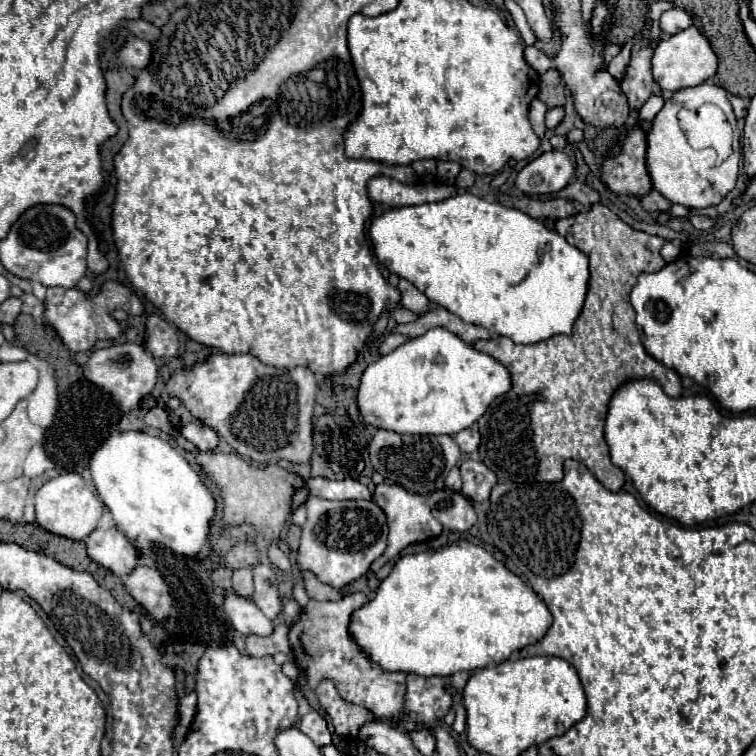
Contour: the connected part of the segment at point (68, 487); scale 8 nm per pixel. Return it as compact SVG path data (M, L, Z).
M66 472L66 474L60 474L60 476L48 480L36 492L34 504L36 504L36 522L42 528L46 528L48 532L66 536L70 540L82 540L90 532L94 532L94 528L98 526L98 520L102 518L102 512L104 512L104 504L98 498L94 484L90 480L84 480L76 472Z

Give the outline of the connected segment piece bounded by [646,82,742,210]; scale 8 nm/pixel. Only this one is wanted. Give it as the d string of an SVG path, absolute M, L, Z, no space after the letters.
M704 82L704 84L698 84L694 88L684 88L684 90L674 92L674 96L670 100L666 100L664 108L652 120L652 128L648 132L646 166L648 166L648 174L652 178L654 188L664 198L668 198L672 204L682 204L682 206L692 208L692 210L716 206L722 202L722 198L736 186L738 166L740 166L740 156L742 156L740 150L734 150L730 154L730 158L726 158L720 166L710 166L710 160L702 152L690 148L690 144L686 142L686 136L680 128L678 110L680 108L698 108L704 102L718 104L724 110L726 118L736 118L728 92L722 86Z

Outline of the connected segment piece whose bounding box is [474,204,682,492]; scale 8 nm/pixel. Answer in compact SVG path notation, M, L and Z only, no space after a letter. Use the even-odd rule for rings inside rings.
M594 204L592 210L586 214L576 214L558 220L556 230L572 246L576 246L590 258L590 288L586 304L574 324L572 338L558 334L552 336L550 340L528 346L516 346L510 338L504 336L474 342L476 350L496 358L512 374L512 390L502 398L496 398L494 404L486 410L486 414L478 420L482 436L480 456L482 462L498 476L500 482L560 482L564 478L562 472L564 460L574 458L582 462L606 490L618 492L624 484L624 472L612 464L608 444L604 440L604 420L608 414L610 398L622 384L638 378L648 378L658 382L668 396L682 396L680 376L674 370L664 368L644 350L634 324L636 312L628 300L628 294L638 282L638 276L642 272L658 272L666 266L666 262L660 256L664 240L630 228L602 204Z

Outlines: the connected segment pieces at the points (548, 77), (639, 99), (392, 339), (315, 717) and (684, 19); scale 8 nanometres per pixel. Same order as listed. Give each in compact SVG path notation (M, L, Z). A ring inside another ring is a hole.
M548 70L546 74L542 74L538 98L540 98L548 108L556 108L556 106L564 106L564 104L566 104L564 86L562 86L562 78L560 78L558 70Z
M642 46L632 52L626 76L620 80L620 90L628 98L630 110L640 110L650 96L662 96L662 88L652 78L654 46Z
M390 334L380 346L378 346L378 350L380 350L380 354L390 354L390 352L394 352L398 346L402 346L404 342L408 342L410 338L408 336L400 336L400 334Z
M310 710L306 716L302 716L298 728L306 736L310 736L310 740L314 740L314 744L318 748L322 748L322 746L326 746L326 744L332 742L332 734L326 728L326 720L316 710Z
M672 8L672 10L664 12L662 18L660 18L660 30L664 34L670 34L670 36L674 32L682 32L690 26L692 26L692 16L688 12L680 10L680 8Z

